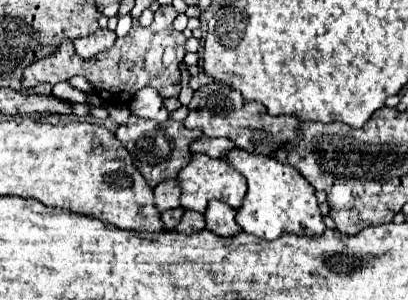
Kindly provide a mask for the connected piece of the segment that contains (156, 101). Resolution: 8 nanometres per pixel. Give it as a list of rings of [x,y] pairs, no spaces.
[[[152,87],[140,89],[140,93],[136,93],[136,97],[132,99],[130,109],[138,117],[146,117],[146,119],[154,119],[154,121],[166,121],[170,117],[170,113],[164,107],[164,99]]]

